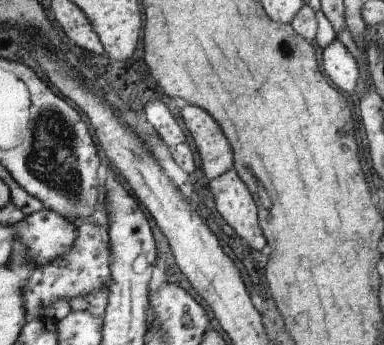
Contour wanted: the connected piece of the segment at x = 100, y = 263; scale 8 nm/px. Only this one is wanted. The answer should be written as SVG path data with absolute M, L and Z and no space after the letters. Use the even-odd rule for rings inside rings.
M84 222L78 225L79 238L76 246L60 260L52 260L52 264L36 269L31 278L24 284L24 294L66 294L66 302L95 294L101 287L110 284L110 251L109 244L104 238L104 230L100 226Z

